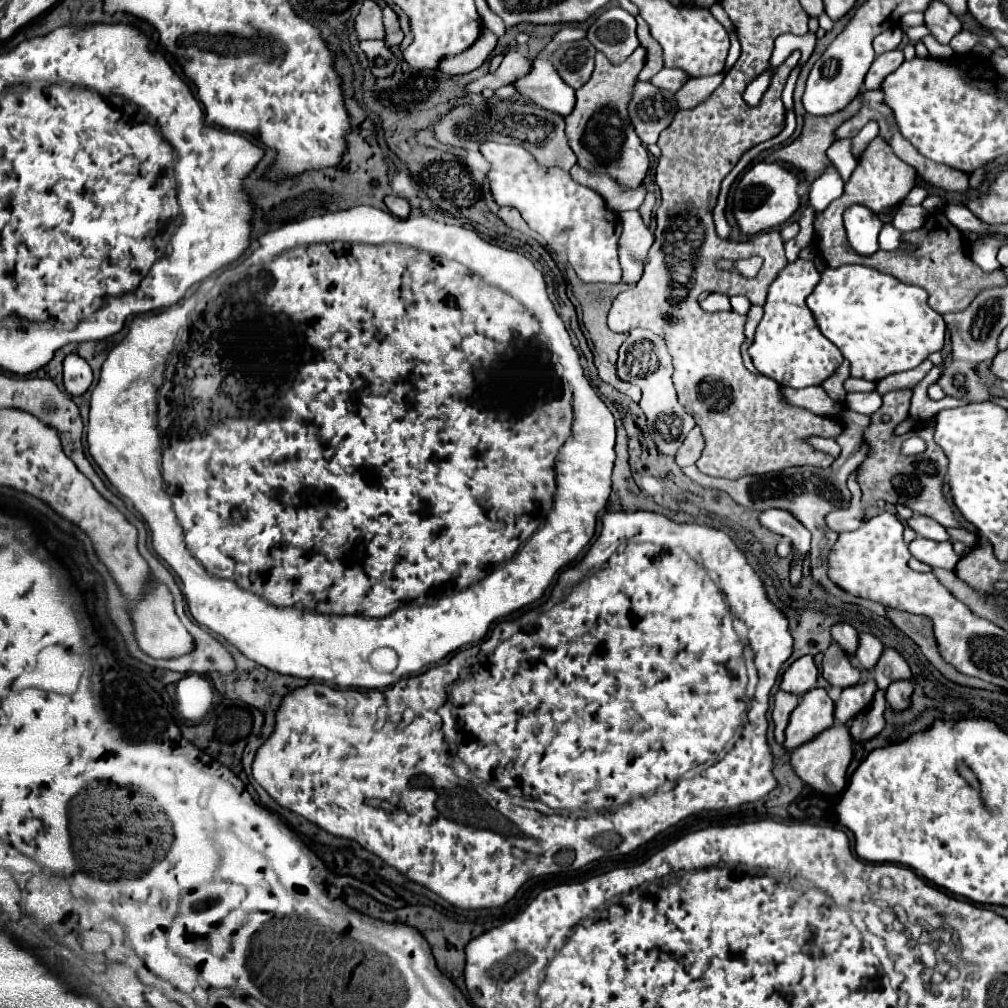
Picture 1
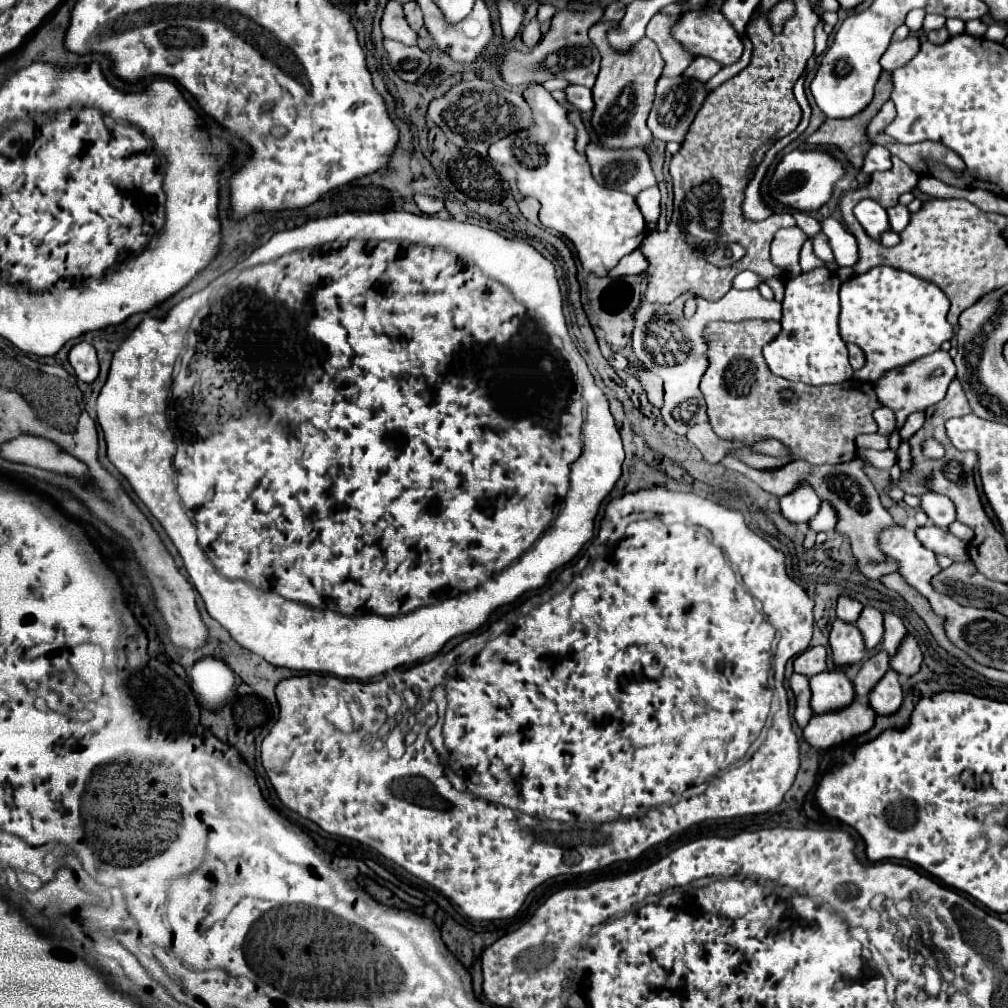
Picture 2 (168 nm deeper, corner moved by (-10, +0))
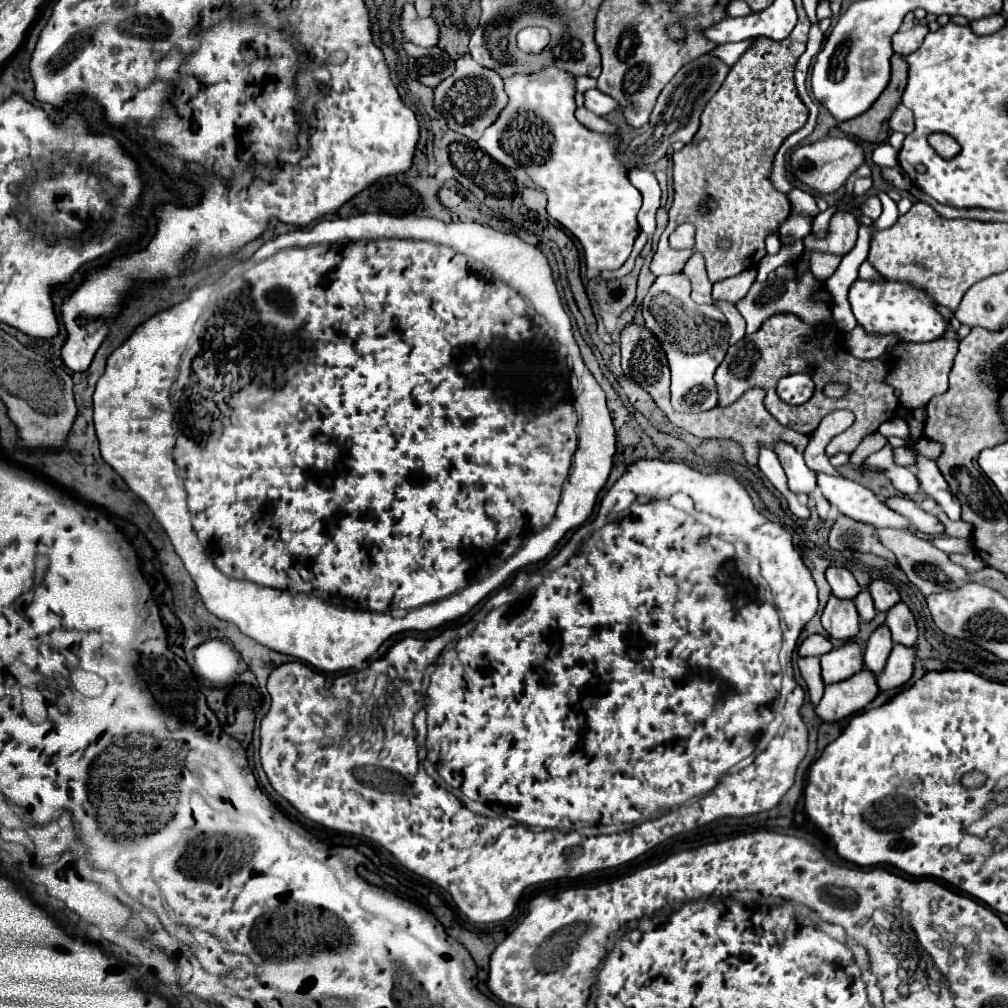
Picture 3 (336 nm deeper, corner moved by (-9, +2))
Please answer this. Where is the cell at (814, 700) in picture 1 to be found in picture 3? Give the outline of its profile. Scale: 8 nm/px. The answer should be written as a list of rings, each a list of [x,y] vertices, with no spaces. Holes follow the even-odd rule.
[[[847,643],[821,657],[821,677],[825,685],[833,685],[863,671],[863,655],[857,643]]]

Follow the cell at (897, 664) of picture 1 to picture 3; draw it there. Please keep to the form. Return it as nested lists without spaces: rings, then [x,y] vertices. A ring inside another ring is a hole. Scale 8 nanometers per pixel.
[[[883,579],[873,581],[869,585],[869,593],[871,593],[873,601],[875,601],[875,609],[881,611],[881,613],[887,613],[887,609],[891,609],[891,605],[897,605],[901,601],[897,589],[891,583],[883,581]]]

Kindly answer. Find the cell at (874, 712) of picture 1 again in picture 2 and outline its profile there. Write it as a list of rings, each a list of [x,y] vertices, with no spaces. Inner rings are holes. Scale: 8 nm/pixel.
[[[890,669],[870,691],[868,703],[872,703],[872,709],[878,715],[890,715],[896,713],[902,703],[902,685],[898,681],[898,673]]]

